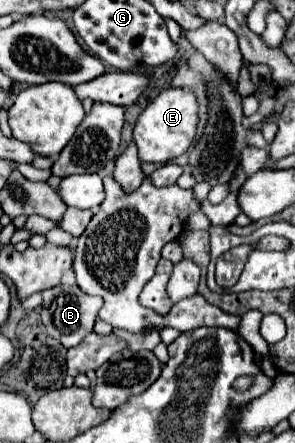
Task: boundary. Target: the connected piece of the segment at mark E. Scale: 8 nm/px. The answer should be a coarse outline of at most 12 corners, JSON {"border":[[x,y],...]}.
{"border":[[166,89],[138,115],[142,163],[168,163],[194,141],[198,103]]}

